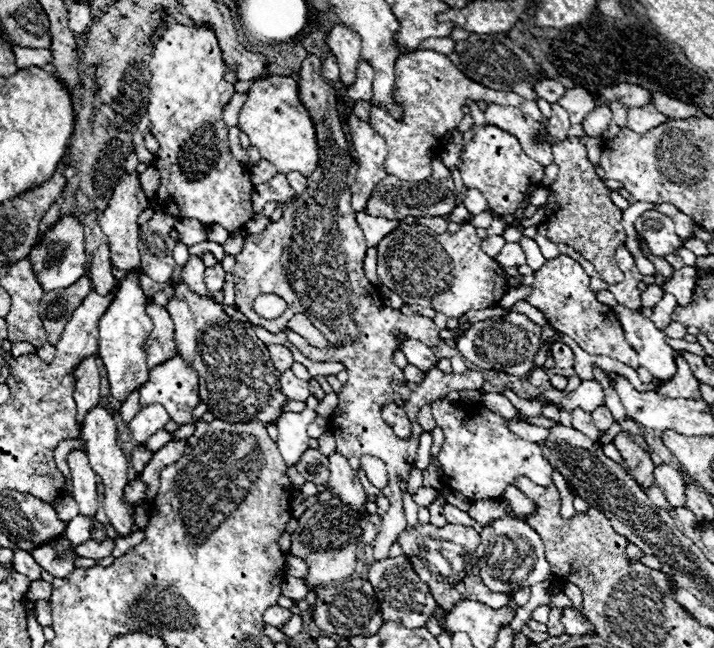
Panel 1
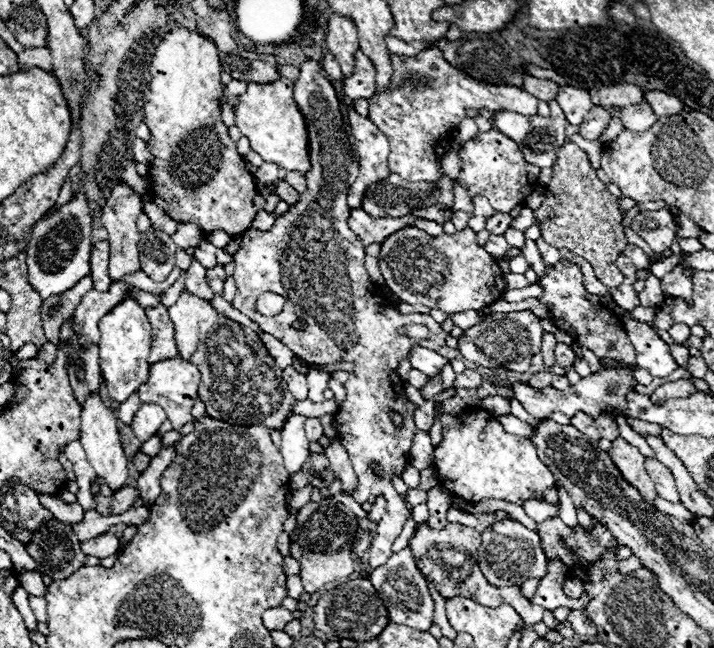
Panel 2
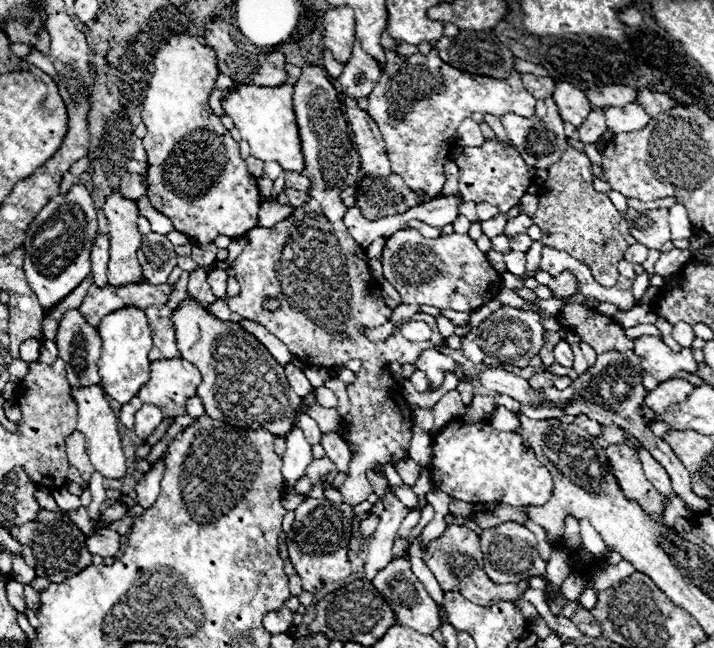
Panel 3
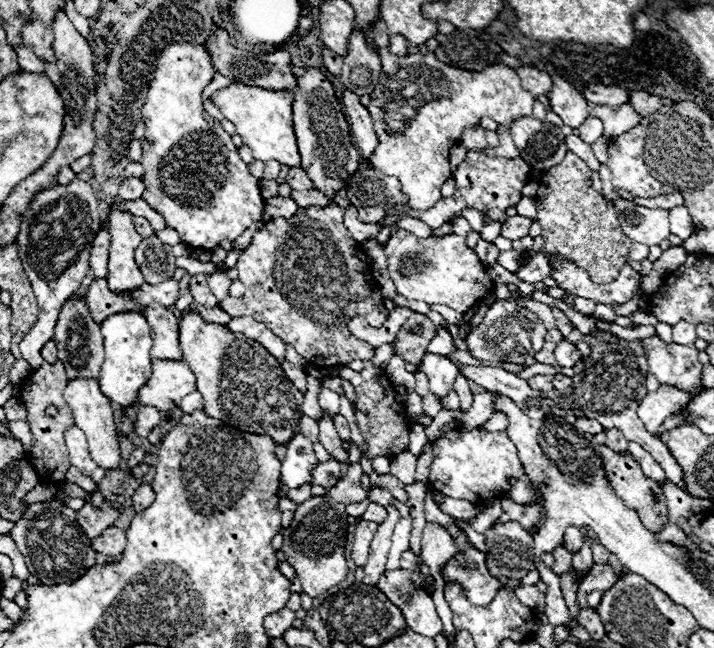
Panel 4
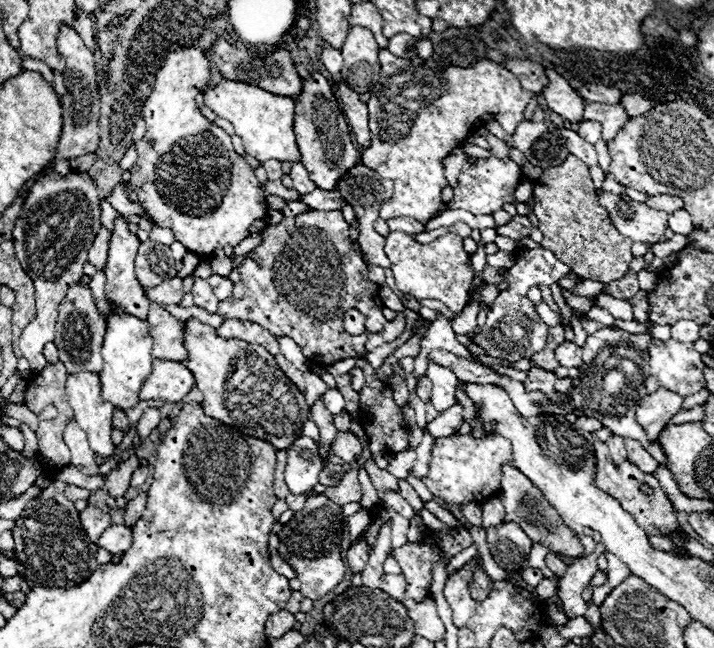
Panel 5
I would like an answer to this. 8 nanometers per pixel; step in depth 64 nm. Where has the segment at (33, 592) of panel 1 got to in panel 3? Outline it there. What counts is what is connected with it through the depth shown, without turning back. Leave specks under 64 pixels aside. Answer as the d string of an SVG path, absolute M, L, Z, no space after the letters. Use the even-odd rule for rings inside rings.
M8 552L8 554L10 554L10 558L12 558L12 562L14 562L14 578L16 578L18 582L22 582L22 584L30 584L30 580L36 578L36 574L32 572L32 568L28 568L28 564L26 564L20 556L16 556L16 554L12 554L12 552Z

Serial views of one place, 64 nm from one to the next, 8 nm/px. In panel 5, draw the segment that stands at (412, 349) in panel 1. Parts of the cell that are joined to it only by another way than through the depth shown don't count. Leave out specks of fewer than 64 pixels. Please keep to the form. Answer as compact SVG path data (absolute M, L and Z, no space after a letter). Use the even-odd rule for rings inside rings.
M428 364L426 376L432 380L432 406L438 412L448 410L456 404L456 374L452 374L450 368L444 368L440 364Z

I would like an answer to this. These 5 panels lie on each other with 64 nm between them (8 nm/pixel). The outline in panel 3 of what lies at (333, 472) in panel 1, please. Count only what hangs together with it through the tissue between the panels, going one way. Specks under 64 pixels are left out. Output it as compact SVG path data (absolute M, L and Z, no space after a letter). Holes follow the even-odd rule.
M324 432L320 438L320 444L324 446L326 456L336 464L336 468L340 472L346 472L350 464L350 456L352 456L346 442L336 432Z

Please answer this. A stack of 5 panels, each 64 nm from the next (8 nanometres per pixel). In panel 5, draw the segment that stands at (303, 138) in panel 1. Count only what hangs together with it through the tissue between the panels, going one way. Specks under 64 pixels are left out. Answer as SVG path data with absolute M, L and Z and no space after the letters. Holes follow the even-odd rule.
M222 78L220 84L208 88L204 92L204 106L208 106L216 116L228 120L234 126L234 132L242 138L246 154L258 158L260 162L266 160L300 160L300 150L294 136L294 100L286 96L278 96L256 86L234 82Z

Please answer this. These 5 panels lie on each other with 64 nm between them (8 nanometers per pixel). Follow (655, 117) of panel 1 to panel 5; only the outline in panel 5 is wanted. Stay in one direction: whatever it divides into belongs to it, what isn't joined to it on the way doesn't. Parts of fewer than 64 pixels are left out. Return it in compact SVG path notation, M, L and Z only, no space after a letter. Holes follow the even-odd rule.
M586 104L582 120L592 120L602 124L602 140L610 142L616 132L626 124L628 116L624 116L624 108L618 104Z

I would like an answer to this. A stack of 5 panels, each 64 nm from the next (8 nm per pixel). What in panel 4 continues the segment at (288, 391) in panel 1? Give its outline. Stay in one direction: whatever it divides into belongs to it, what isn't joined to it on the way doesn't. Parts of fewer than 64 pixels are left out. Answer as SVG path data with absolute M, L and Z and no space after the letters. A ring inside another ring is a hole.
M282 358L280 360L280 366L282 366L282 370L284 370L284 374L290 378L290 382L304 394L306 392L306 372L304 370L300 370L298 366L294 366L294 364L290 364L286 358Z

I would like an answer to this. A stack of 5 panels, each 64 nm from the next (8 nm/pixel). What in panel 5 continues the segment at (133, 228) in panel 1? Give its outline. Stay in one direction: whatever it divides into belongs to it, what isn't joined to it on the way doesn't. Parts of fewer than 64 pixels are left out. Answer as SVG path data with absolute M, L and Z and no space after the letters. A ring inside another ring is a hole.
M116 218L114 224L114 234L110 238L110 252L108 252L108 260L106 260L106 298L114 304L116 314L126 314L126 316L136 316L140 320L146 320L148 308L150 308L150 300L144 296L142 286L136 280L136 272L134 272L134 256L138 252L138 238L128 230L128 224L124 218Z

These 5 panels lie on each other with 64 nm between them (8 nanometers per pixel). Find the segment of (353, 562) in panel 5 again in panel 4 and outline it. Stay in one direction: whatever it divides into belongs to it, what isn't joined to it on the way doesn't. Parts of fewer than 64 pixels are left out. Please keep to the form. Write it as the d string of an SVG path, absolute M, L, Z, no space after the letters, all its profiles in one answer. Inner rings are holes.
M364 520L356 528L354 544L352 544L352 562L354 562L354 566L364 566L366 564L368 552L370 552L370 542L372 542L372 536L374 536L376 528L378 528L378 524L368 522L368 520Z

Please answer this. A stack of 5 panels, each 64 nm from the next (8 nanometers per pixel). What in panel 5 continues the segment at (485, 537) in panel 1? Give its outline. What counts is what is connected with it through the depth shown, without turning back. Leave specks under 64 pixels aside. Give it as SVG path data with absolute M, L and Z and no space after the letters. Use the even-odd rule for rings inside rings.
M504 522L500 526L490 526L486 530L488 546L500 568L526 568L526 558L532 548L532 540L524 534L516 522Z

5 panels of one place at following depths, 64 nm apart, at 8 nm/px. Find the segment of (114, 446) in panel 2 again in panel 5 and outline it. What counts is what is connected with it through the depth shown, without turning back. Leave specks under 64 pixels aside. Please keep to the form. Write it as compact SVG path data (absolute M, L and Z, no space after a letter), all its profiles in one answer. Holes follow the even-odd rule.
M94 372L70 374L66 380L66 394L74 410L74 420L88 432L90 448L108 458L114 452L114 444L110 440L114 406L104 402L100 396L100 376Z

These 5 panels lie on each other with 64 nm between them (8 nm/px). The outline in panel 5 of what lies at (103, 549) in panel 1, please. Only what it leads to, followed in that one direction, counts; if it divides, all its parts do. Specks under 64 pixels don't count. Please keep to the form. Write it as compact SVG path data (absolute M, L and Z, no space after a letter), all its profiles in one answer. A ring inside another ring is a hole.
M110 526L108 532L104 532L104 536L100 536L98 544L104 546L112 554L116 554L116 552L122 554L132 546L132 530L126 526Z

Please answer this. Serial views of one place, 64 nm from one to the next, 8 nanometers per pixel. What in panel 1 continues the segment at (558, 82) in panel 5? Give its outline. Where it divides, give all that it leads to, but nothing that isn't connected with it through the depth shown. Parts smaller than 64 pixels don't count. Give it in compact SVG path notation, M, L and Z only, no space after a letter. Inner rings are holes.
M568 88L558 102L570 116L572 124L582 124L588 112L594 110L594 100L584 88Z

